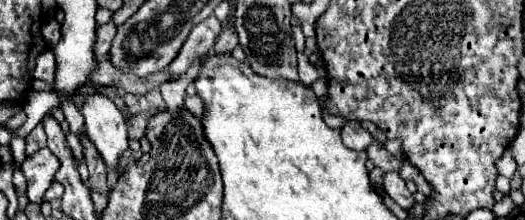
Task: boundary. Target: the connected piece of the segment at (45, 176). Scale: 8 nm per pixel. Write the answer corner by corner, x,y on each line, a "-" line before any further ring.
38,150
34,156
26,158
22,162
22,172
28,182
28,200
34,204
42,204
42,198
50,184
54,182
54,176
60,168
60,160
48,150

